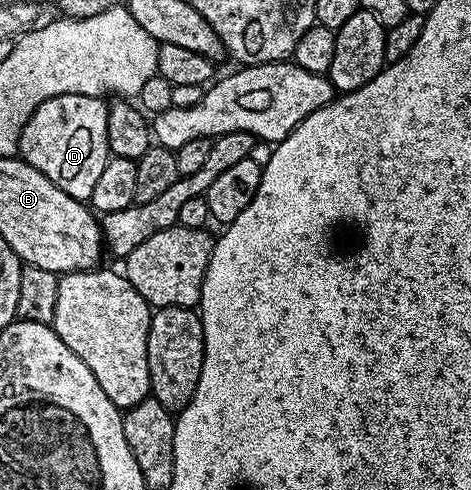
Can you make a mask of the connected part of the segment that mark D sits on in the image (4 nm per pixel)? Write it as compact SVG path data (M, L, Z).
M61 95L44 101L28 117L20 133L18 155L64 189L68 197L89 201L107 159L111 158L106 108L107 104L97 95Z

